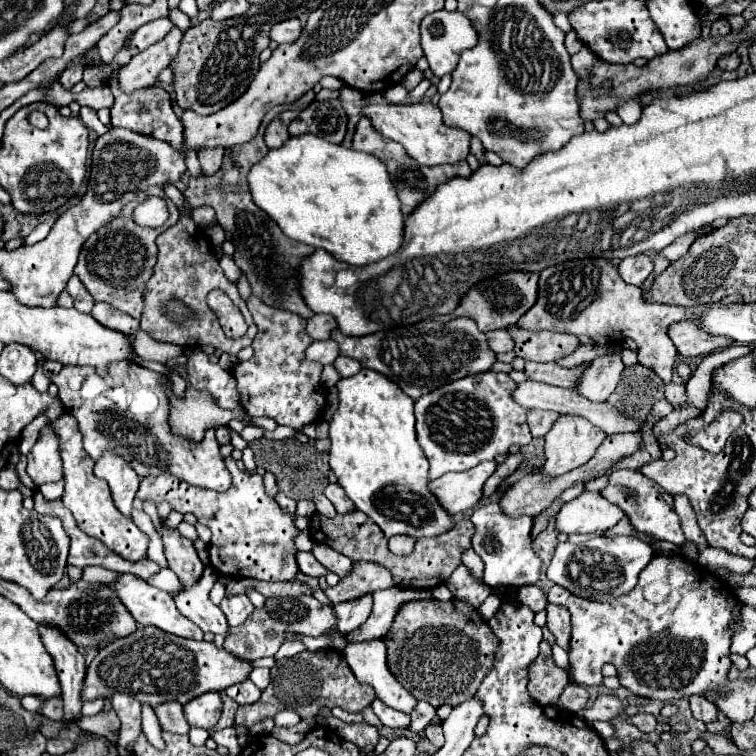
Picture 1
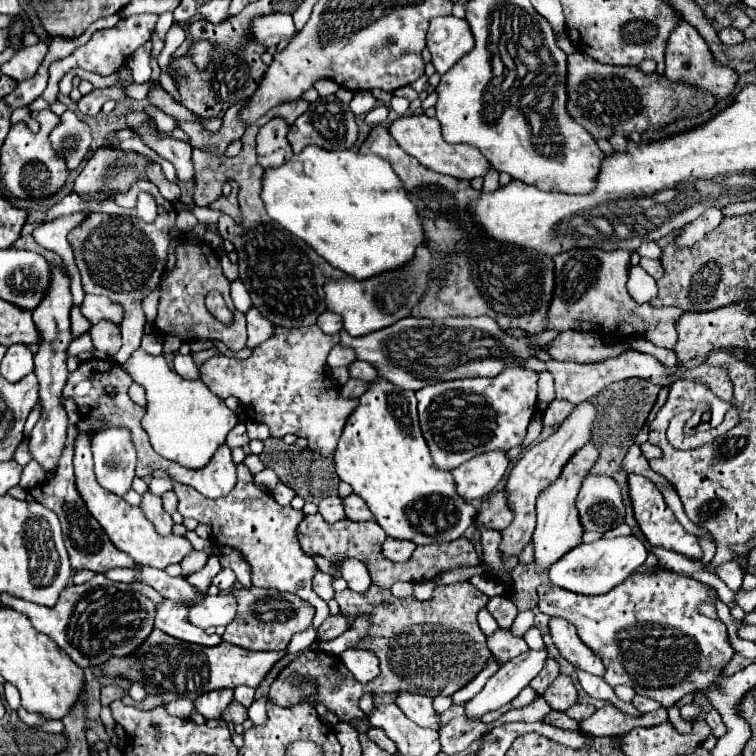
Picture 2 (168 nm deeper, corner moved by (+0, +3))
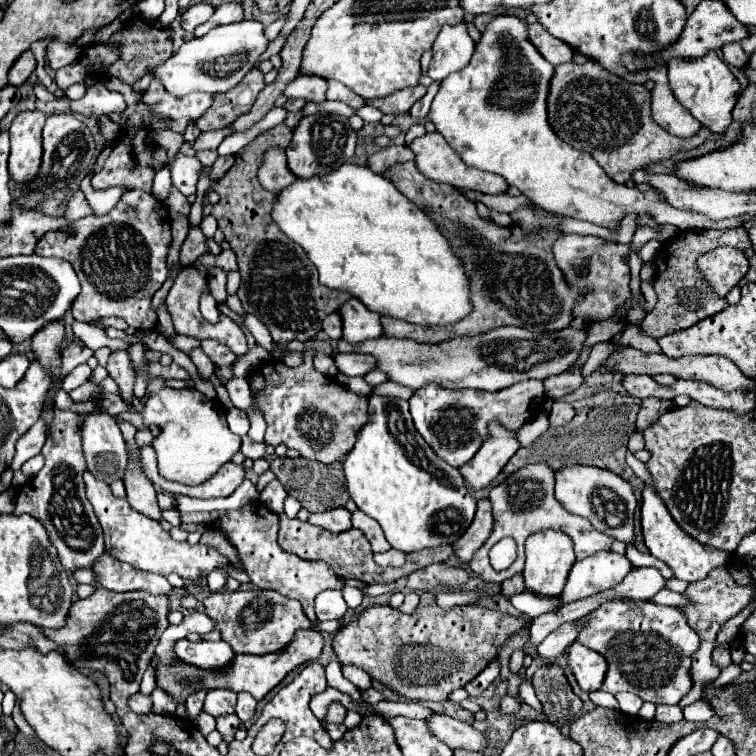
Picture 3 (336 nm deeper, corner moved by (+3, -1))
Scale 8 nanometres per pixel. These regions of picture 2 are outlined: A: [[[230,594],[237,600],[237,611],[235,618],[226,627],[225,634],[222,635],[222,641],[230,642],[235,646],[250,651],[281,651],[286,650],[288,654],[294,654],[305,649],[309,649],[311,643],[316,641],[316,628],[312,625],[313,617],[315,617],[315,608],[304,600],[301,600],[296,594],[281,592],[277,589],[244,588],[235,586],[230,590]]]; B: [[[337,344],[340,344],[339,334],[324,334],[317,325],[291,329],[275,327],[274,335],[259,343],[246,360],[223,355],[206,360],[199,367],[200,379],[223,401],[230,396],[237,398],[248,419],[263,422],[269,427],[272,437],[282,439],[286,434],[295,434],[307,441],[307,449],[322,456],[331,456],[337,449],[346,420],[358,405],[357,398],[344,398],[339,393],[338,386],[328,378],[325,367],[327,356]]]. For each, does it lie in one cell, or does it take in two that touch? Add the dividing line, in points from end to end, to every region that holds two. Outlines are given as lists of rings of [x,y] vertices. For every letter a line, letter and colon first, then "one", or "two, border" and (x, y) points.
A: two, border (311, 625), (298, 631), (288, 642), (286, 649)
B: one

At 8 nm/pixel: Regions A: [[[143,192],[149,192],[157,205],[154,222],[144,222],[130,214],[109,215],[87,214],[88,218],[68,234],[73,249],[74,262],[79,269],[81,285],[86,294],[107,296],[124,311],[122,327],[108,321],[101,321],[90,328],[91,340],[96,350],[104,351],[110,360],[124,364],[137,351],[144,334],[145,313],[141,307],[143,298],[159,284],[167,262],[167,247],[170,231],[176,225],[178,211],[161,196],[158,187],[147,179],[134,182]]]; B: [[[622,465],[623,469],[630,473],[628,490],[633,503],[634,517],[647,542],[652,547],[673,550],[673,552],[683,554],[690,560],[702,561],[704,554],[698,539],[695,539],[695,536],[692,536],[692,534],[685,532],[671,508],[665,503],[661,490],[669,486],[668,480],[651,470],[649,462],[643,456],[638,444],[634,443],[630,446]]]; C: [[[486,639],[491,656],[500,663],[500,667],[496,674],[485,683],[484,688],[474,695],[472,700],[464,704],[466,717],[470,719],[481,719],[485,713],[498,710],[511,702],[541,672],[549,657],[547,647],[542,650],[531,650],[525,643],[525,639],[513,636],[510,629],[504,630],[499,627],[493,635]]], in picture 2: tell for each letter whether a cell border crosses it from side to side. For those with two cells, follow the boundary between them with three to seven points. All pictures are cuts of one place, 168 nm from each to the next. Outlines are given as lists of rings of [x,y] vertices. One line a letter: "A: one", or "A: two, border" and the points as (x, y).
A: two, border (121, 327), (121, 345), (110, 359)
B: two, border (630, 475), (633, 473), (644, 475), (660, 491)
C: two, border (530, 649), (515, 655), (500, 665)

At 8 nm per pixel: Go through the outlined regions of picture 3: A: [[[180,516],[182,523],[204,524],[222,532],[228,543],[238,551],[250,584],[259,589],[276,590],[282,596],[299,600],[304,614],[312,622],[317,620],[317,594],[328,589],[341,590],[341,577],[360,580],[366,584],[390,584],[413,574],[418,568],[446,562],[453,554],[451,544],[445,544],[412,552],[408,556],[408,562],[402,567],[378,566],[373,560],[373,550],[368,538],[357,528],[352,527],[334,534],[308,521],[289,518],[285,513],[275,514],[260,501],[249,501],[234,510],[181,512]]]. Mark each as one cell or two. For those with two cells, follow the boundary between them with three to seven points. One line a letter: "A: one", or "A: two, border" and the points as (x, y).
A: two, border (279, 514), (276, 541), (286, 551), (302, 559), (319, 560), (326, 564), (339, 578)

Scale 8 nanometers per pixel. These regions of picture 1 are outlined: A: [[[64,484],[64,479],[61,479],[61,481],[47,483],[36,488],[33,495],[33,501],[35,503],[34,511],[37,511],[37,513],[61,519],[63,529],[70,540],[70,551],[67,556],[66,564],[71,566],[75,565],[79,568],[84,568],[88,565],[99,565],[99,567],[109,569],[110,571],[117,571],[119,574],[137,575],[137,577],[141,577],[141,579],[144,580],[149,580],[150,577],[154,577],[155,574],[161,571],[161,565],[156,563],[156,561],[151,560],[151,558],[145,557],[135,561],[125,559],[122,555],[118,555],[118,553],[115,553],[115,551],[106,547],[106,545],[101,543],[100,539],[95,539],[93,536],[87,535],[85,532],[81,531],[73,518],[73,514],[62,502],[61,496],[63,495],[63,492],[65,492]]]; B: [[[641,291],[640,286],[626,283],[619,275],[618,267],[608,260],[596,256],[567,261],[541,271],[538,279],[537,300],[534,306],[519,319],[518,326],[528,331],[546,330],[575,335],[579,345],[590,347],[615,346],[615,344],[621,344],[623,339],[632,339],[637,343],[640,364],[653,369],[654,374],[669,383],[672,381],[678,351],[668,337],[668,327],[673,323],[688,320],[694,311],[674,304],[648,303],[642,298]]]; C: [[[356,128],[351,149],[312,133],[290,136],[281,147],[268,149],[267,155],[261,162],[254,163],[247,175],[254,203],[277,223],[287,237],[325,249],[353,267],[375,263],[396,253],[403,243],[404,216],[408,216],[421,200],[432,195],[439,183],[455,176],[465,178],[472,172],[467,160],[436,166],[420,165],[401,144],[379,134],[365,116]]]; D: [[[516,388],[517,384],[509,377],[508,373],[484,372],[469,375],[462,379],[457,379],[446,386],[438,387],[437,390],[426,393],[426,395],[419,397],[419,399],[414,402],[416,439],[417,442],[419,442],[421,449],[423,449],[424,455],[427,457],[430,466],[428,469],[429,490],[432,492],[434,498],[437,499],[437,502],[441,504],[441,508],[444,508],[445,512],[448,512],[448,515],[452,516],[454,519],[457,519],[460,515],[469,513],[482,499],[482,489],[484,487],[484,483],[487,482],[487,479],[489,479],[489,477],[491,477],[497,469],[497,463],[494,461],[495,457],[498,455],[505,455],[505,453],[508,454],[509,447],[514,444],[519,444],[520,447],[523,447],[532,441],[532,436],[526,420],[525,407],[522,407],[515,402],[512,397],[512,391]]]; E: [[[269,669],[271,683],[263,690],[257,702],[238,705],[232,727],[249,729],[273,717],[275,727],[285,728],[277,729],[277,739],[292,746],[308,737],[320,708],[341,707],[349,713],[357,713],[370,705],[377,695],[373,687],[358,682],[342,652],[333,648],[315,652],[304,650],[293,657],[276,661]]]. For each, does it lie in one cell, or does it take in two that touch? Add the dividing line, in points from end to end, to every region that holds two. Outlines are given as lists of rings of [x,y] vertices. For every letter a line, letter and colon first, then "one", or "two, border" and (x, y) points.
A: two, border (35, 489), (46, 500), (60, 498)
B: one
C: two, border (351, 148), (373, 154), (386, 166), (388, 177), (396, 191), (403, 216)
D: two, border (493, 460), (481, 461), (462, 471), (444, 472), (428, 482)
E: two, border (273, 718), (281, 710), (292, 708), (300, 719), (285, 729)

